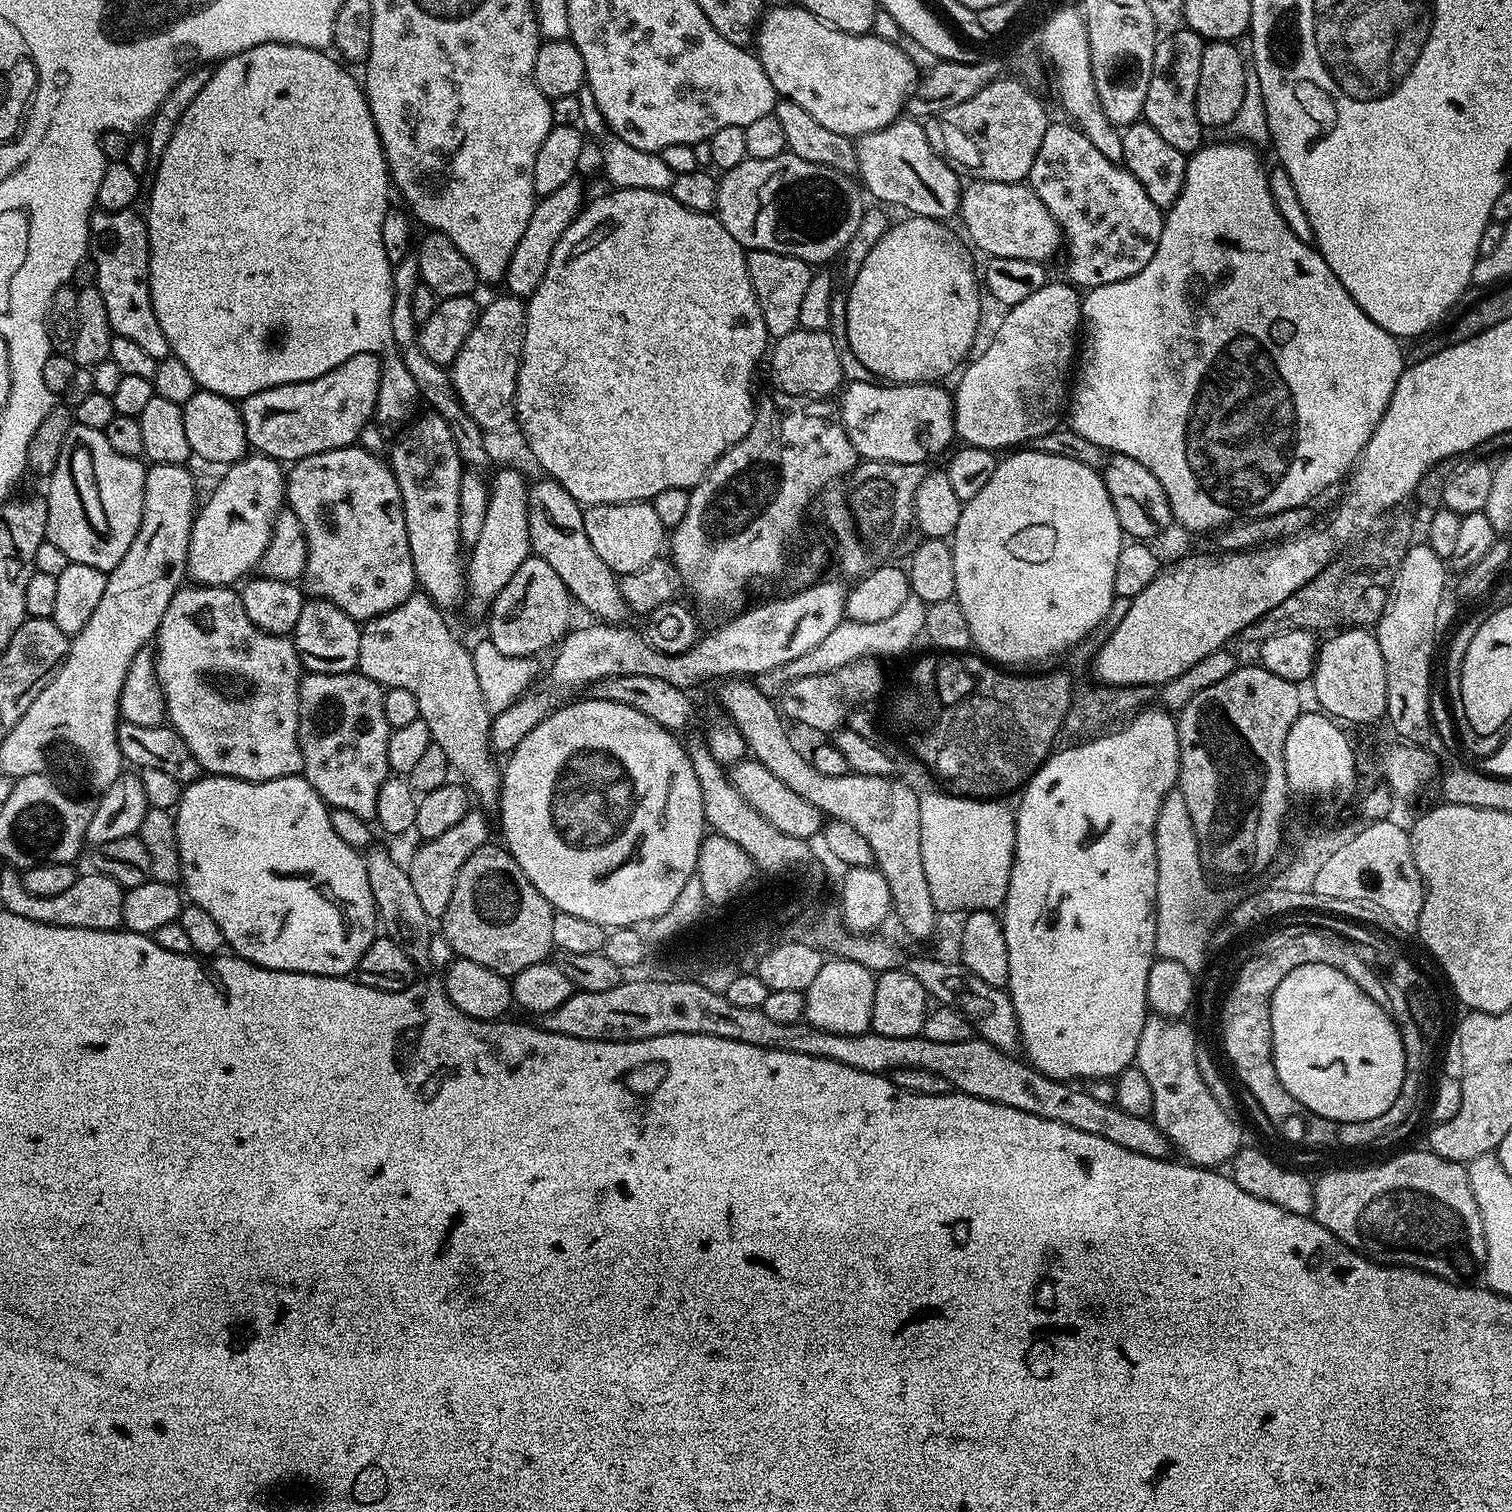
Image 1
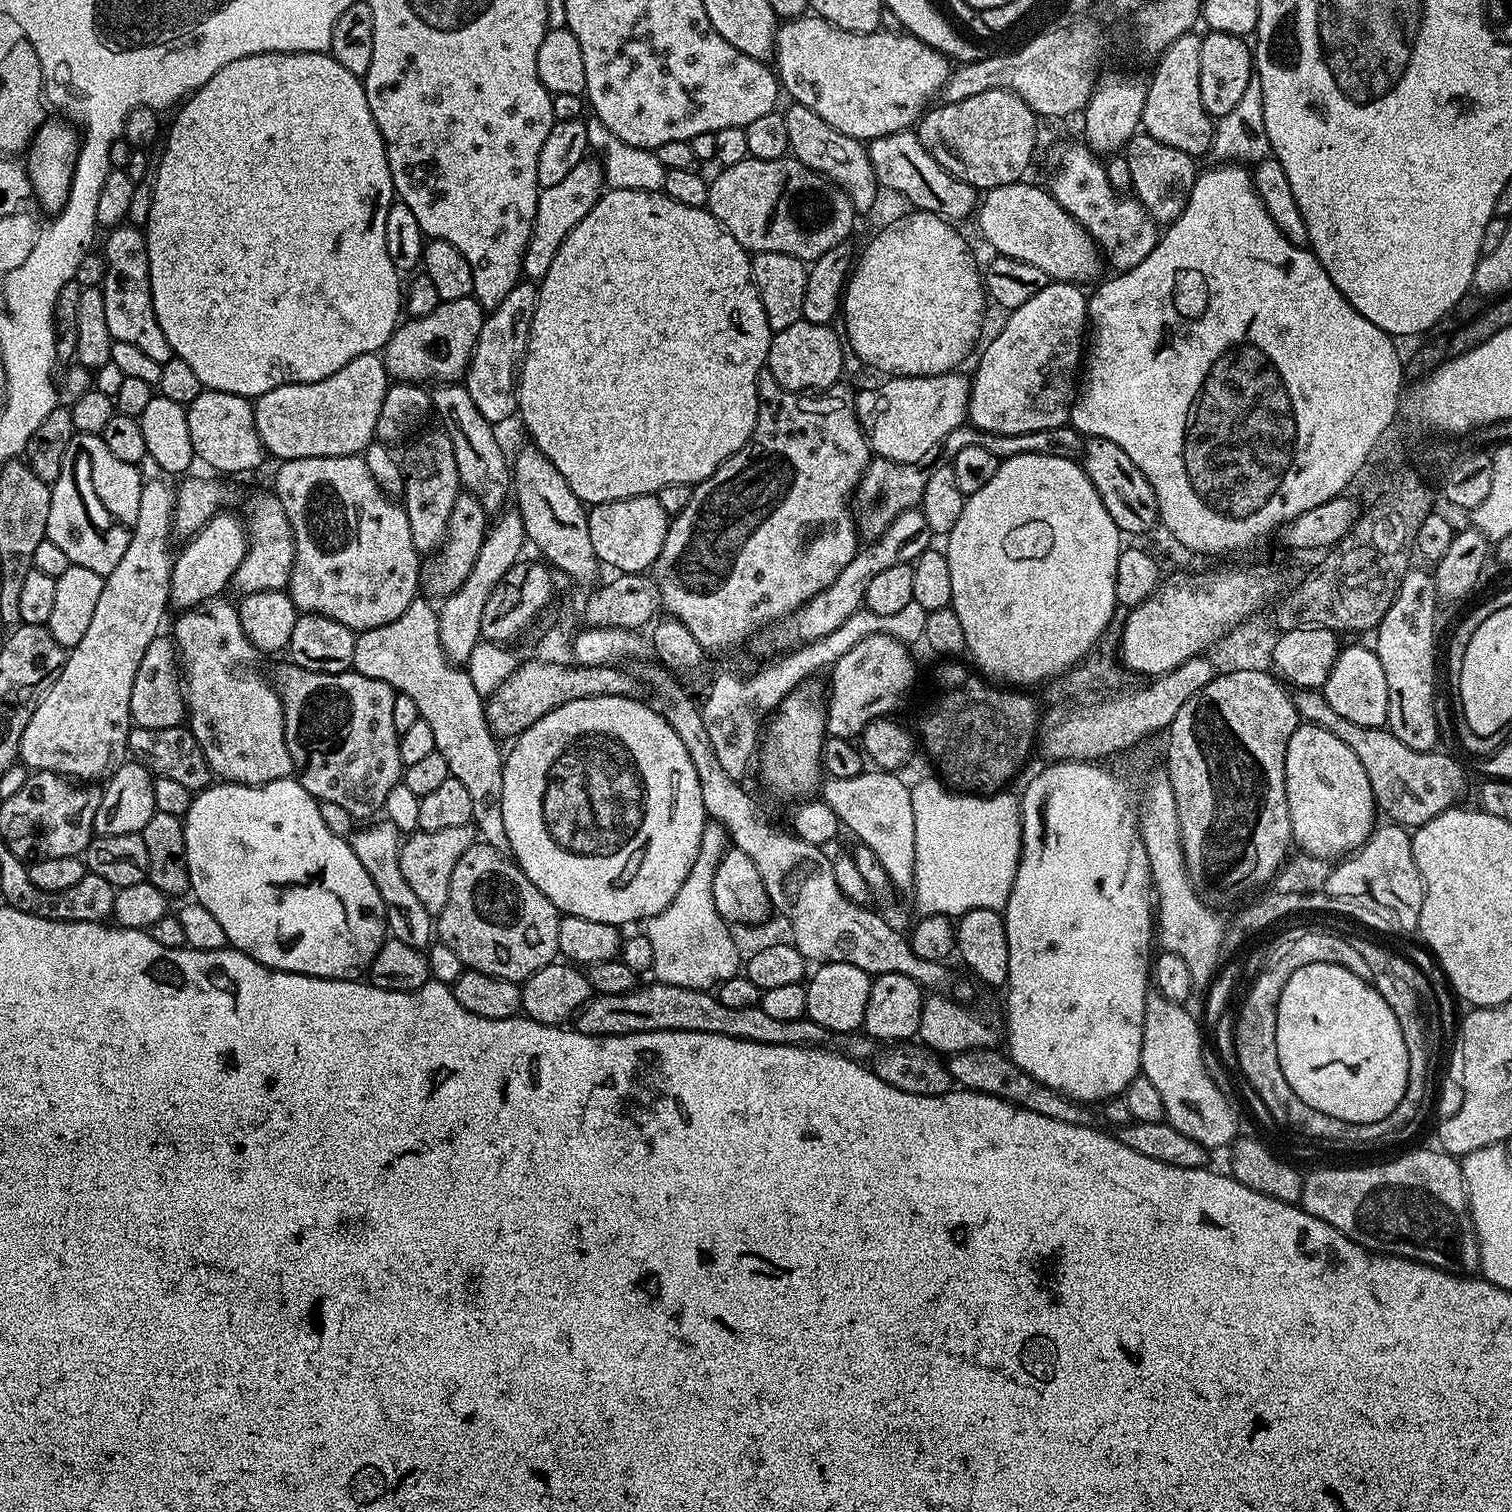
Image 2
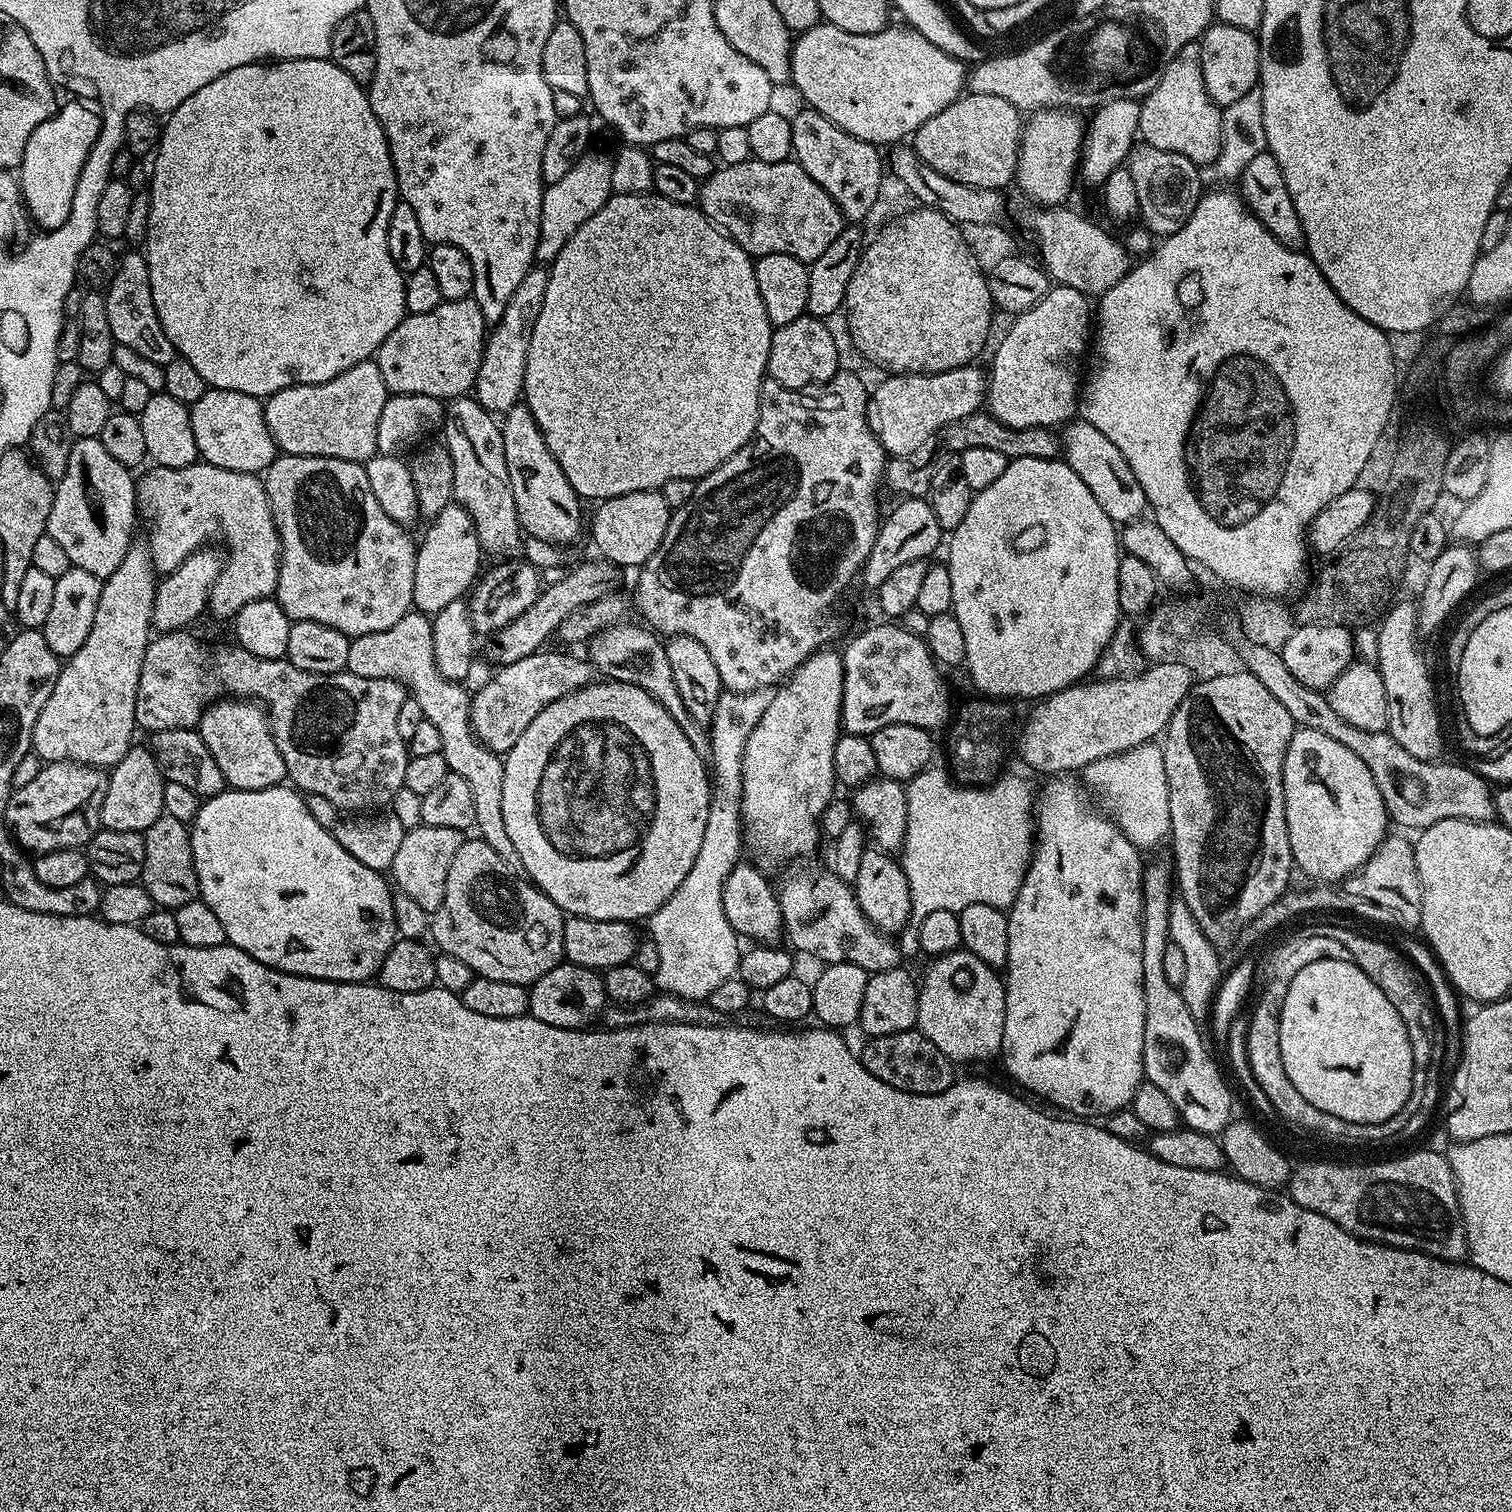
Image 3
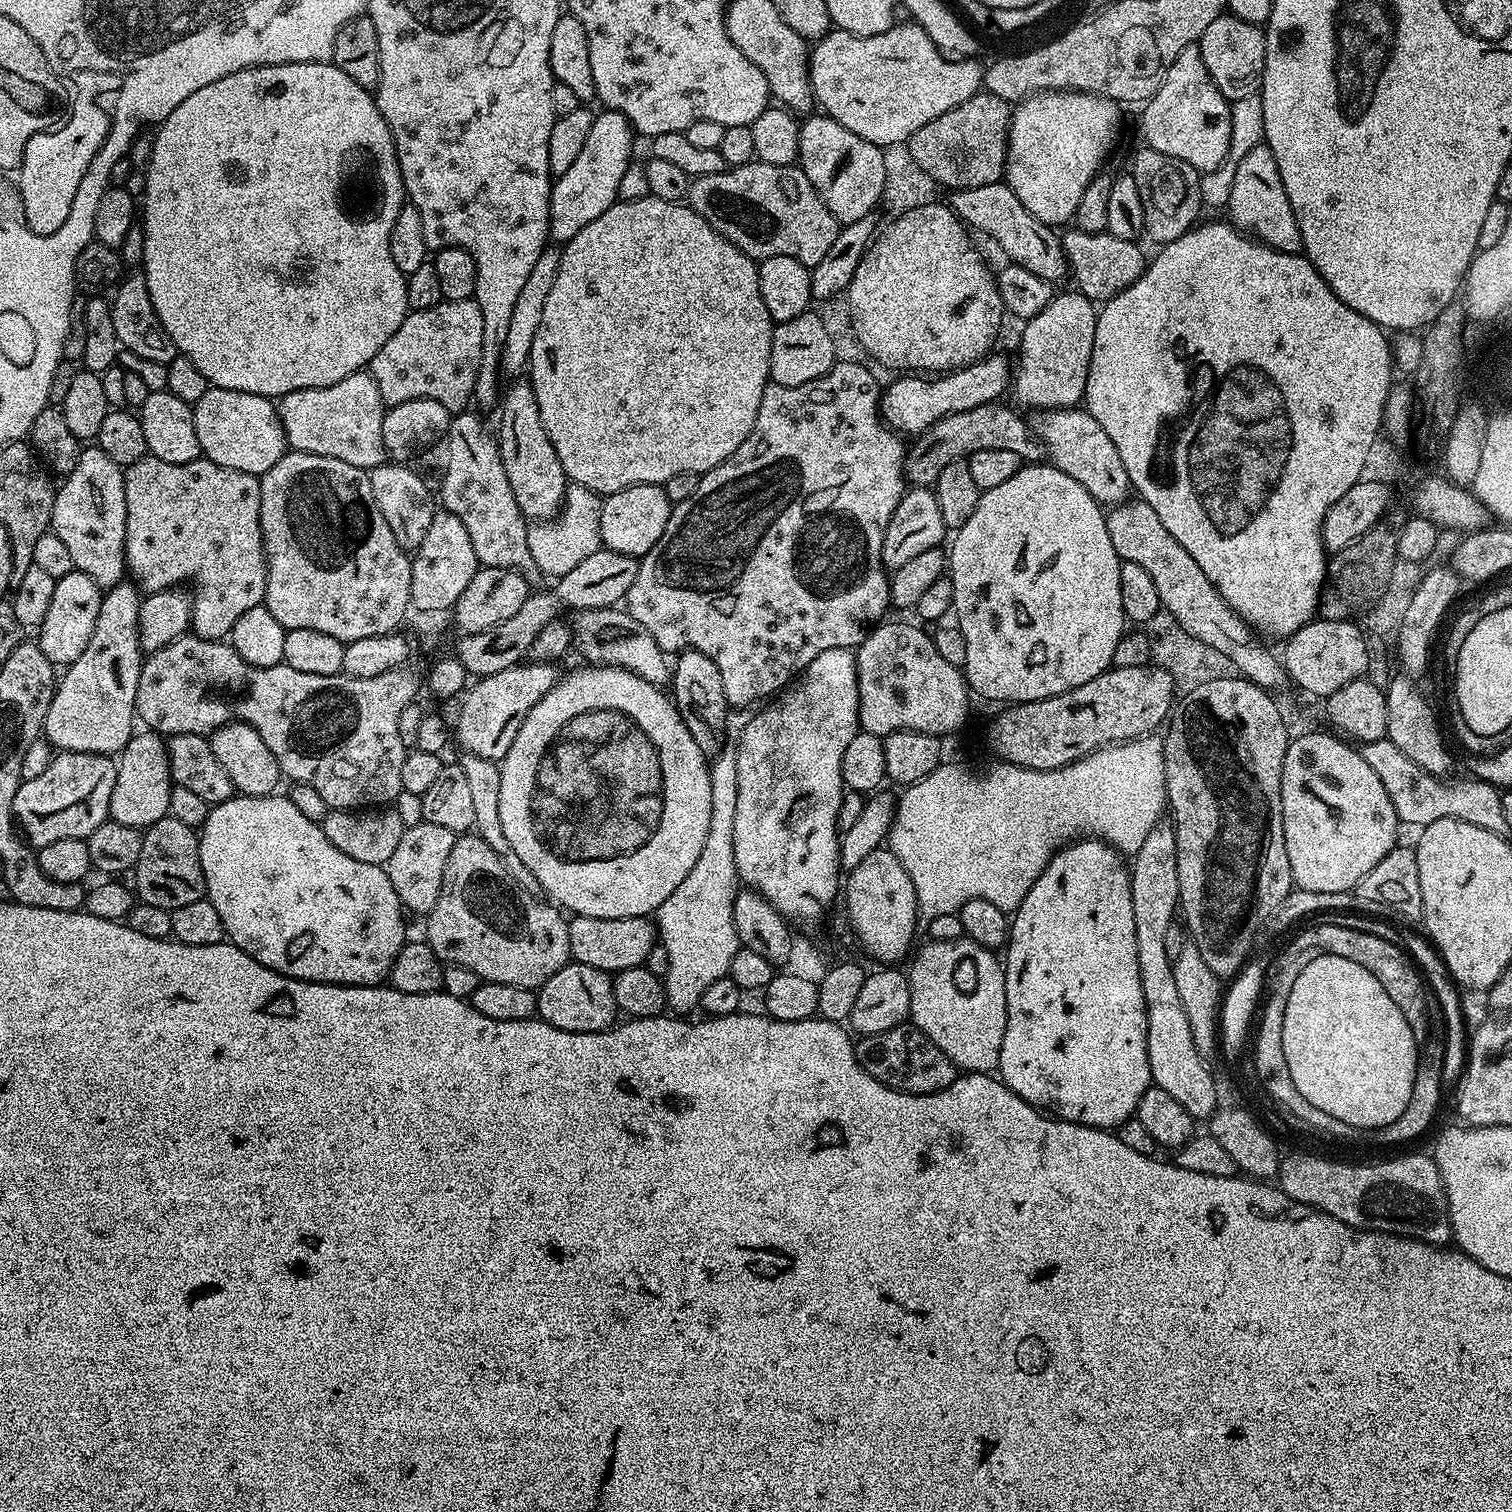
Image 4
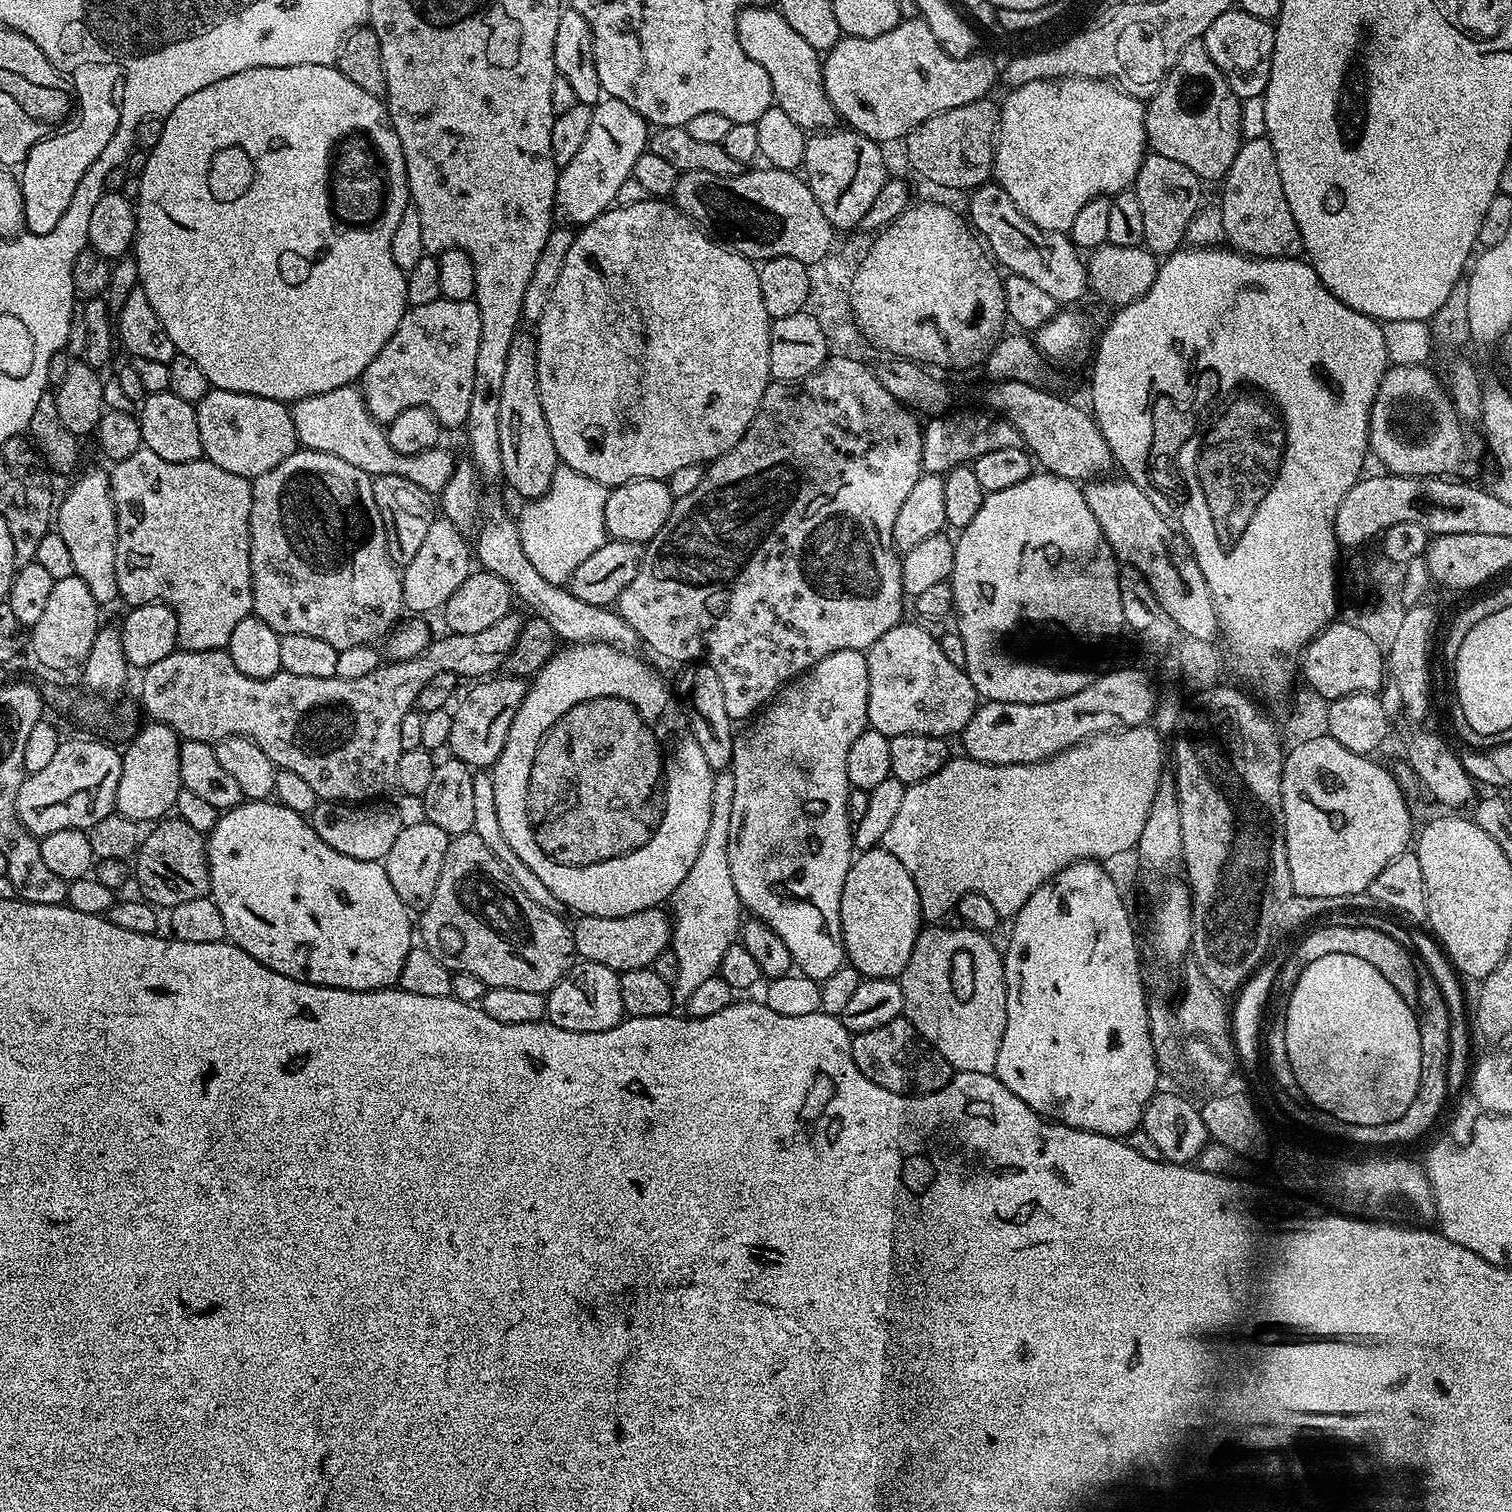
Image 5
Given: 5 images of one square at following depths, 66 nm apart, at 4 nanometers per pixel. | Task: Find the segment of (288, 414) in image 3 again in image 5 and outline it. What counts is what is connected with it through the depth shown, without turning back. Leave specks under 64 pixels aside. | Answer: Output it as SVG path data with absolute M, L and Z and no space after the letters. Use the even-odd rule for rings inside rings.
M349 386L330 390L326 394L314 394L291 405L292 421L296 439L309 452L334 454L350 466L358 466L367 476L398 475L414 482L433 494L443 492L444 487L454 474L458 463L443 446L435 446L413 456L399 453L388 441L387 431L377 424L368 412L363 391Z

